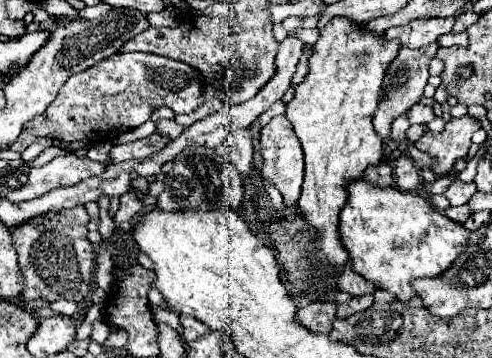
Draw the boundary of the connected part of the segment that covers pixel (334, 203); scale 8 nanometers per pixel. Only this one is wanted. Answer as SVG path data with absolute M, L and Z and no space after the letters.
M333 17L323 29L321 37L315 43L315 51L309 57L309 75L305 81L295 89L295 97L289 101L287 119L293 123L295 133L303 145L305 153L305 181L299 197L299 209L303 217L315 225L319 231L319 257L331 263L339 273L339 269L349 261L349 253L341 245L337 235L337 221L343 205L347 203L347 183L353 179L363 177L367 165L375 165L383 157L383 141L373 129L373 113L379 101L385 97L383 93L383 77L389 69L389 63L397 57L401 43L397 39L387 41L383 33L375 33L367 29L363 23L347 19L347 17Z

